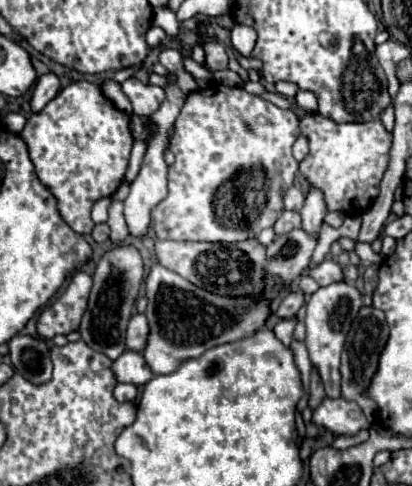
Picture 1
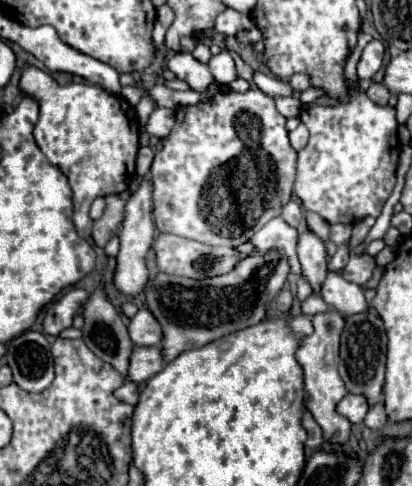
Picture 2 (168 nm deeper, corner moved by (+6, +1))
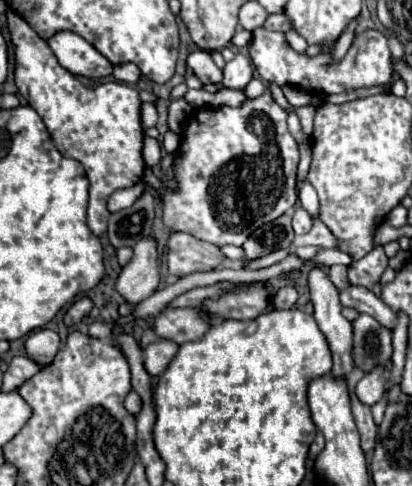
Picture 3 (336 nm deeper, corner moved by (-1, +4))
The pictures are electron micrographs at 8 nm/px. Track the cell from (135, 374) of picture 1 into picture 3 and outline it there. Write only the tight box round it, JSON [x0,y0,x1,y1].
[143,339,179,375]

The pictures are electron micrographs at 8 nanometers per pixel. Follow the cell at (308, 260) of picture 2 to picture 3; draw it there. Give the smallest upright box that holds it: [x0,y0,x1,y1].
[309,265,353,377]

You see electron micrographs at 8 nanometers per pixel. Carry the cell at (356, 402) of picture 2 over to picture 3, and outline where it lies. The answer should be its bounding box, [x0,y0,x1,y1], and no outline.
[355,367,385,405]

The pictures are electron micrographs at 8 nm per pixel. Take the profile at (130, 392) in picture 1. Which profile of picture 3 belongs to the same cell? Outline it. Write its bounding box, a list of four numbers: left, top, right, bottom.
[125,391,143,415]

